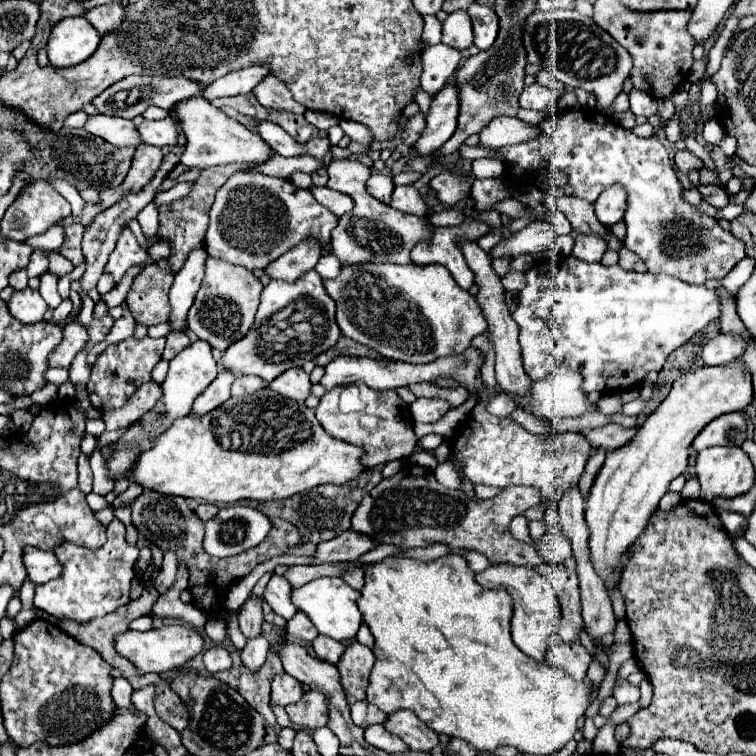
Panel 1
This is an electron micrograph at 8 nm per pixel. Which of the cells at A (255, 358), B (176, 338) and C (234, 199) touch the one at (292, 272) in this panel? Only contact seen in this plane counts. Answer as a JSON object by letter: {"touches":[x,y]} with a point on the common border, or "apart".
{"A":{"touches":[293,280]},"B":"apart","C":{"touches":[294,246]}}

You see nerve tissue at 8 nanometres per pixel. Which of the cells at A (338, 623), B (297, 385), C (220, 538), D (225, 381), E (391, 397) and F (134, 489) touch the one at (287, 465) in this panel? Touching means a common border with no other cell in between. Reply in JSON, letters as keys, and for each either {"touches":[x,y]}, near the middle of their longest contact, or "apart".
{"A":"apart","B":{"touches":[284,396]},"C":{"touches":[228,505]},"D":{"touches":[211,410]},"E":{"touches":[340,439]},"F":{"touches":[137,482]}}

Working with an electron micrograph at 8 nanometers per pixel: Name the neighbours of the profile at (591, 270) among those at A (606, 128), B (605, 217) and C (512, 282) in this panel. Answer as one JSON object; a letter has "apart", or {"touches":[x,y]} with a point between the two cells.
{"A":{"touches":[676,278]},"B":"apart","C":{"touches":[524,279]}}

